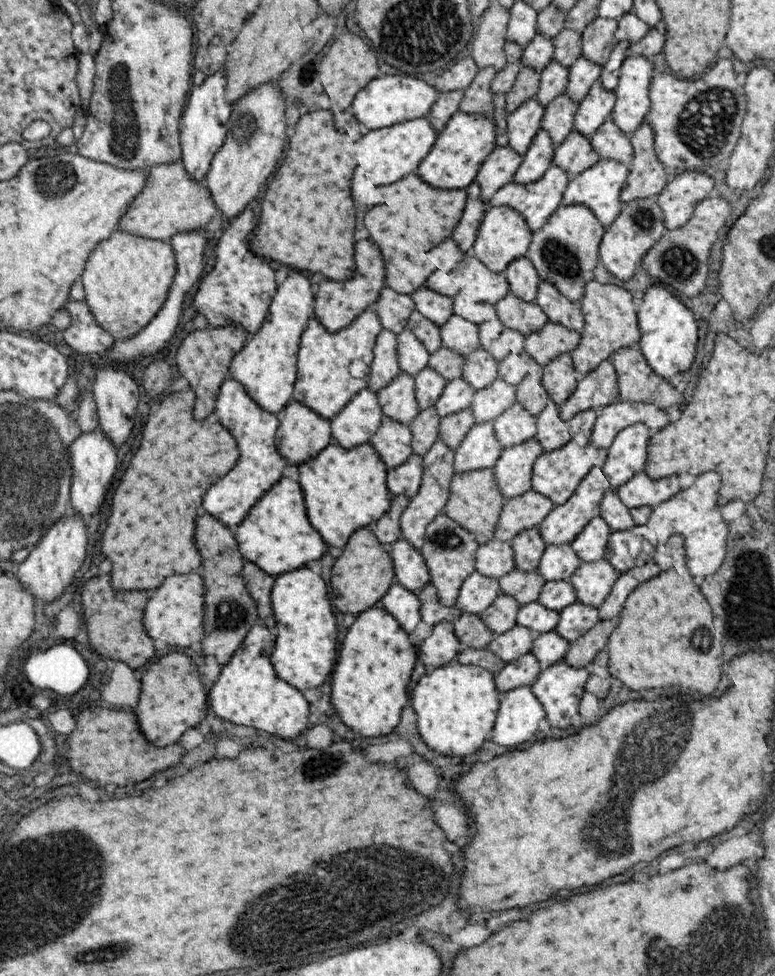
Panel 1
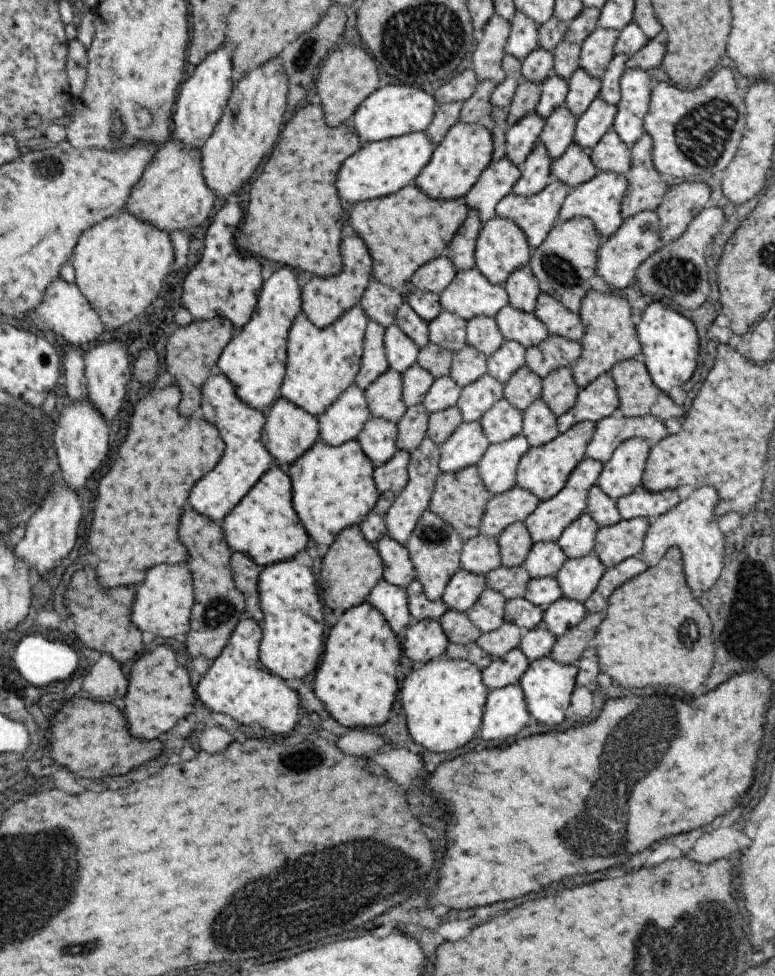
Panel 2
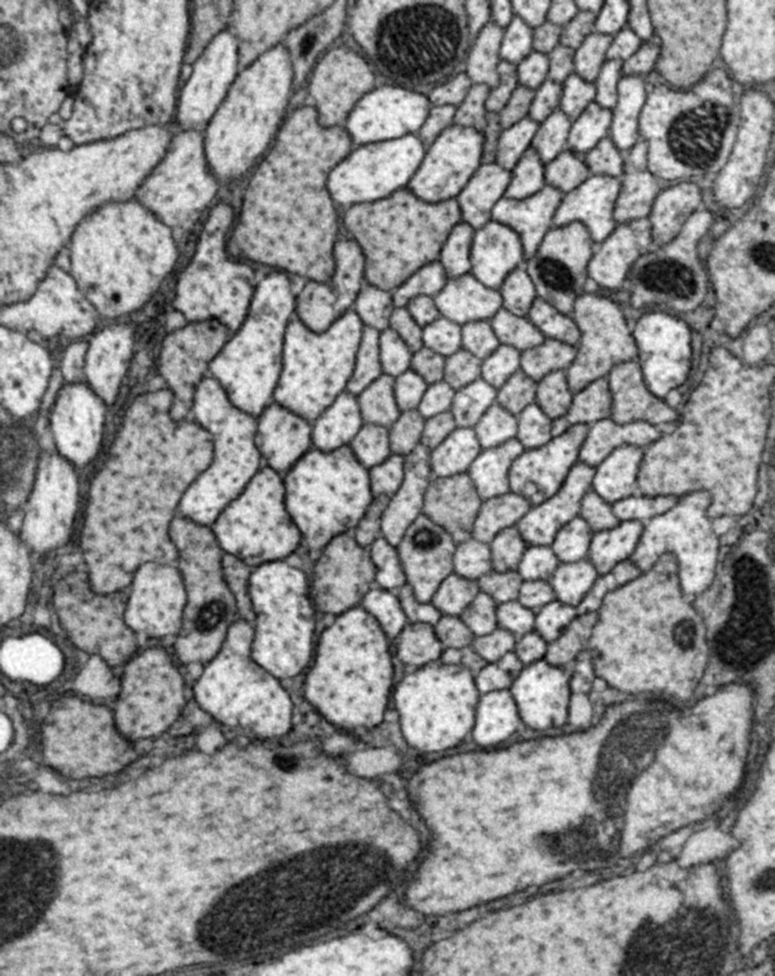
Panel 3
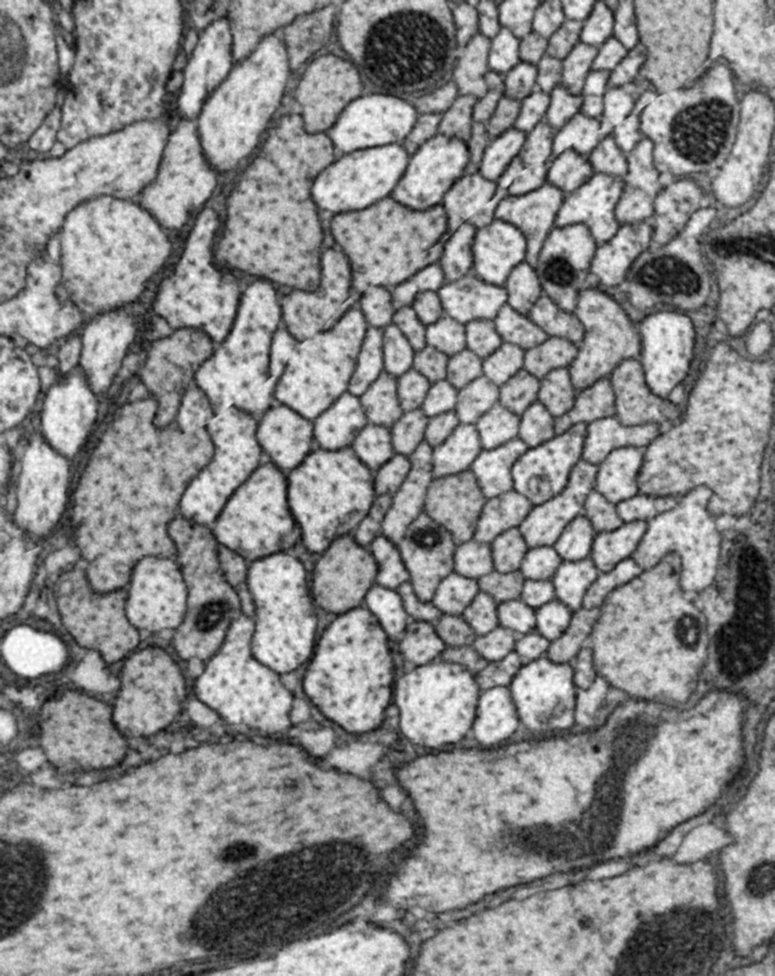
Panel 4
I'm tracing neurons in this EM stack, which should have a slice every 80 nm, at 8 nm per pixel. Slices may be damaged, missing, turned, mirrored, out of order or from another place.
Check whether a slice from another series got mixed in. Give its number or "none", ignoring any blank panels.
none

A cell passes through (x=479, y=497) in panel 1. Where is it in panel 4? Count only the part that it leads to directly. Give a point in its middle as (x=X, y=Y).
(x=455, y=501)

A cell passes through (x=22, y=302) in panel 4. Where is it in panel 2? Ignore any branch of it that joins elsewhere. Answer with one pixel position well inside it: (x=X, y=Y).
(x=66, y=311)

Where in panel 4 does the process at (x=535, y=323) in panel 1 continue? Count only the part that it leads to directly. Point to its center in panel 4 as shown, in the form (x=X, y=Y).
(x=514, y=327)

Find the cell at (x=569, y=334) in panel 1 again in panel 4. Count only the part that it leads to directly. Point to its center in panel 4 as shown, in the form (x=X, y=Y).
(x=554, y=353)

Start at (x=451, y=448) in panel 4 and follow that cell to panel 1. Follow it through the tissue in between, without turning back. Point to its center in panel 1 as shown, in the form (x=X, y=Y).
(x=480, y=450)

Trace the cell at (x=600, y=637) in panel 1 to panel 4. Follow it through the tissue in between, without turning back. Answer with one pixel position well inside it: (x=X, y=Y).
(x=563, y=648)

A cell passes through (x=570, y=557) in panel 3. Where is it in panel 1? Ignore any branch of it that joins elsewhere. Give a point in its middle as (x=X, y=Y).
(x=590, y=545)

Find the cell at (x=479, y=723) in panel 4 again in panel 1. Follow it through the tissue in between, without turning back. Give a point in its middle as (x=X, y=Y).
(x=519, y=714)

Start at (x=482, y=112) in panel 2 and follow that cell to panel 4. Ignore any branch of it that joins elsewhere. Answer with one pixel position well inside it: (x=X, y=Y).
(x=456, y=123)

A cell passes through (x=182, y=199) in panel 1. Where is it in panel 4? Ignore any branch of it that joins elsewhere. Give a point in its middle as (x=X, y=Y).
(x=185, y=183)

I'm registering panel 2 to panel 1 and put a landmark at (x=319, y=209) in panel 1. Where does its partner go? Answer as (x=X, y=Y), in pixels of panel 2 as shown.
(x=313, y=201)

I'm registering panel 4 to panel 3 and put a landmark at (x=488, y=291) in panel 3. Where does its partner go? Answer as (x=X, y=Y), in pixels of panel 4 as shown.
(x=496, y=285)

